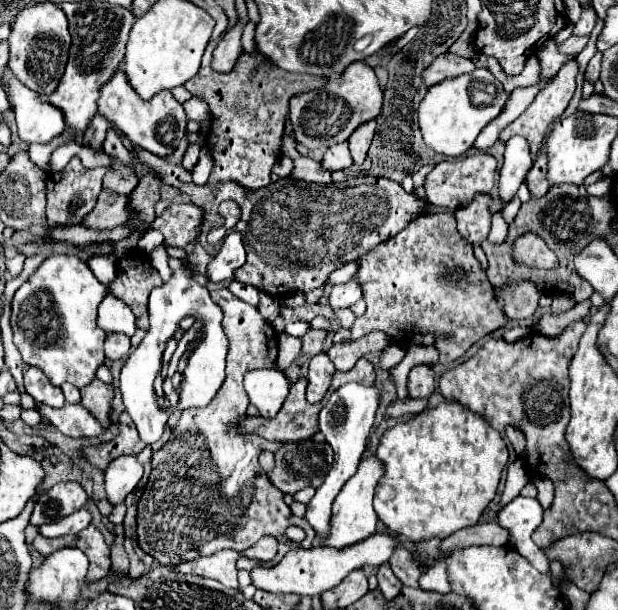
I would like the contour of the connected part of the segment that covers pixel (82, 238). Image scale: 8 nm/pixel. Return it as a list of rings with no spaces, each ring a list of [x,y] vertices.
[[[73,226],[73,228],[49,228],[49,236],[53,240],[65,240],[73,244],[89,244],[89,242],[103,242],[103,240],[121,240],[129,234],[127,226],[115,228],[115,230],[91,230],[85,226]]]

